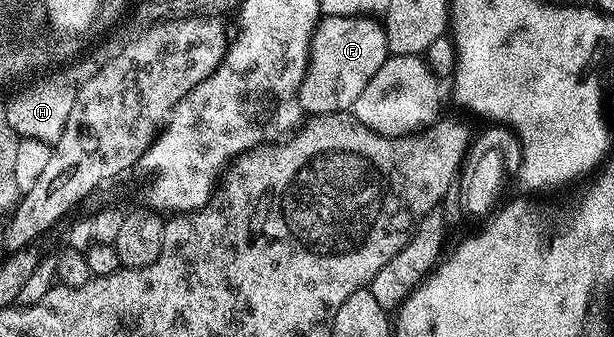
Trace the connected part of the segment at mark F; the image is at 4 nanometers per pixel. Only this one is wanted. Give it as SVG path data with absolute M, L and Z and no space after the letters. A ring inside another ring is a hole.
M371 16L320 17L311 38L311 56L307 75L299 88L299 103L308 115L338 114L354 107L357 96L361 96L365 84L389 57L386 46L384 23Z

